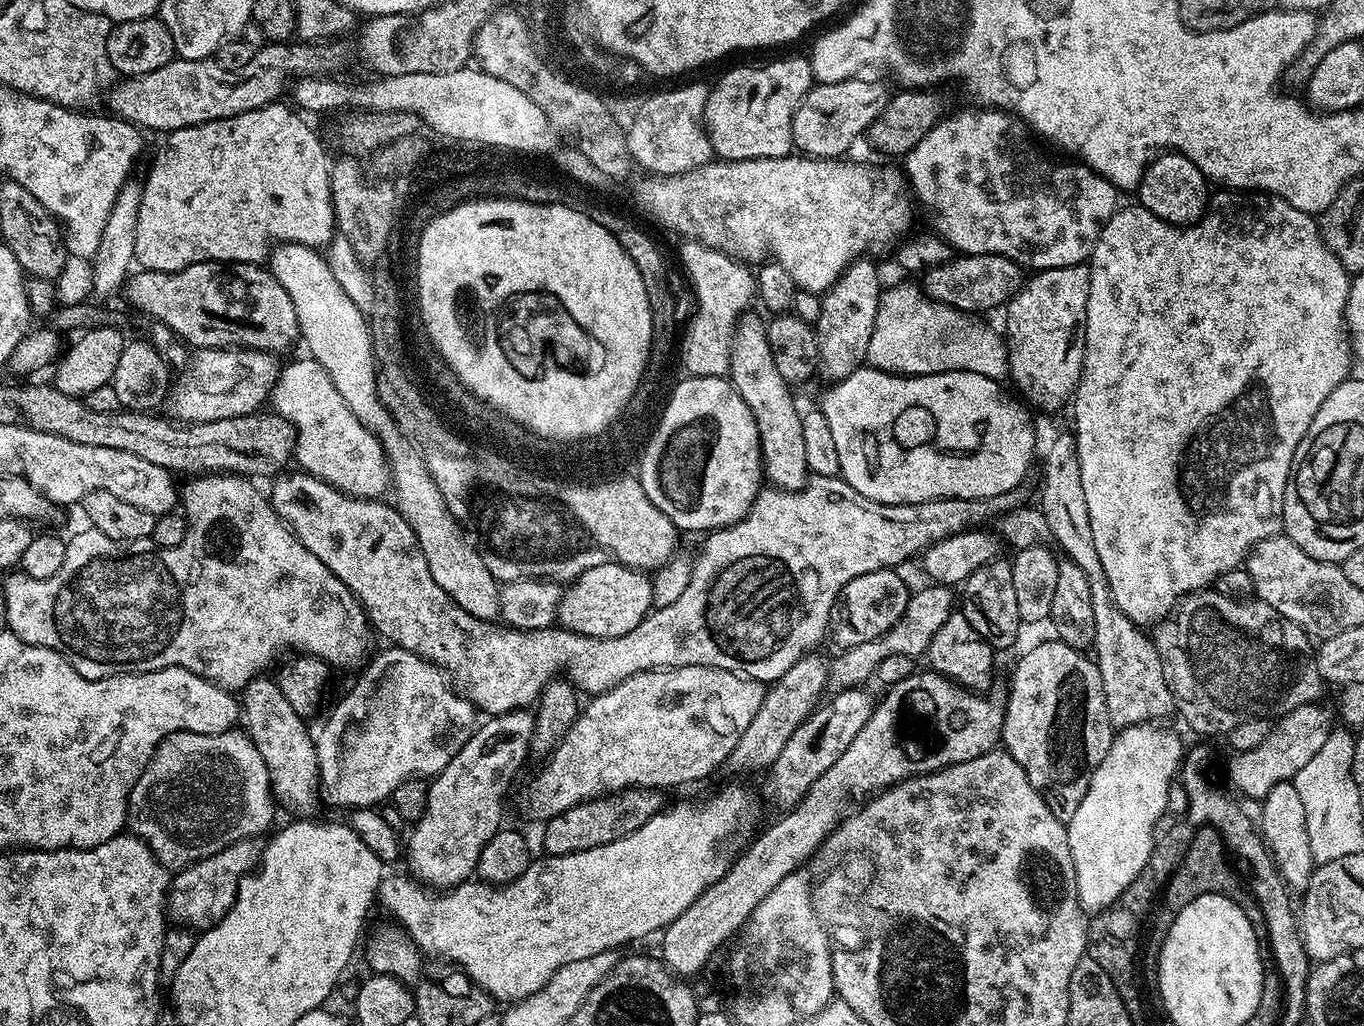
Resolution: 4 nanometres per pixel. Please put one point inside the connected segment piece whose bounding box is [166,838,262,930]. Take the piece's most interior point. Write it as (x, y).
(199, 895)

